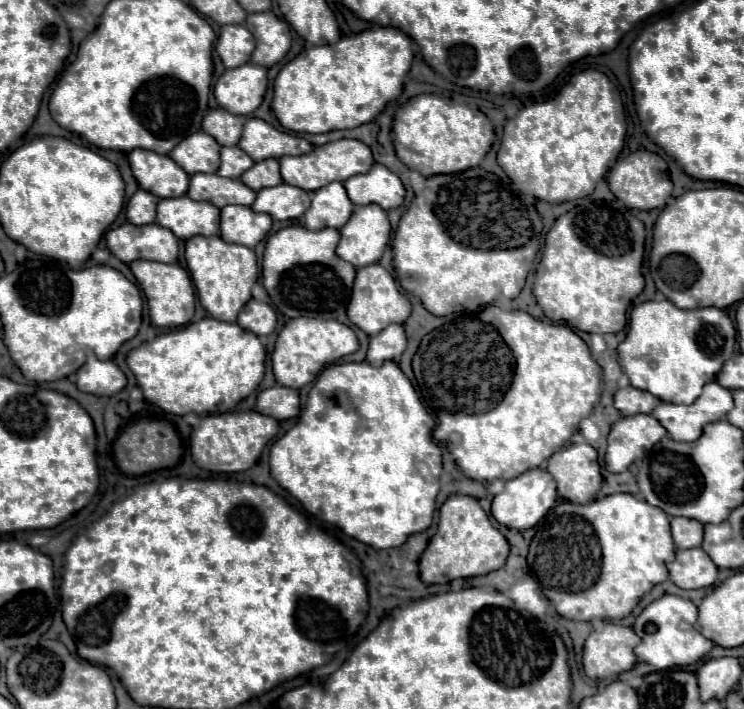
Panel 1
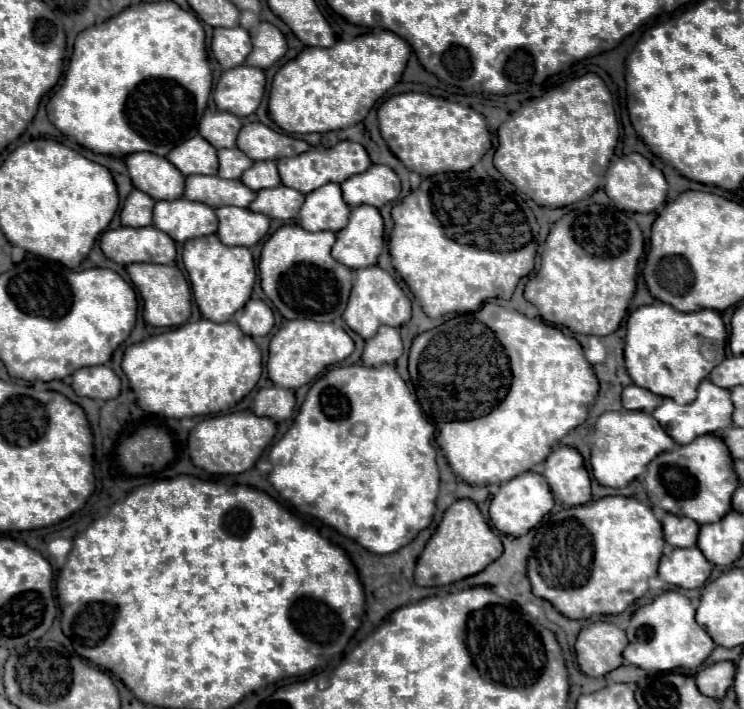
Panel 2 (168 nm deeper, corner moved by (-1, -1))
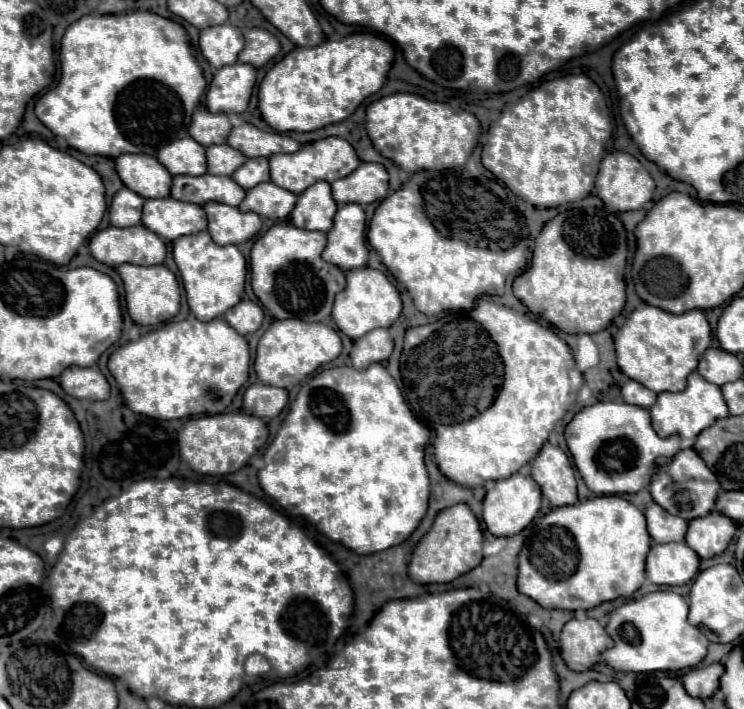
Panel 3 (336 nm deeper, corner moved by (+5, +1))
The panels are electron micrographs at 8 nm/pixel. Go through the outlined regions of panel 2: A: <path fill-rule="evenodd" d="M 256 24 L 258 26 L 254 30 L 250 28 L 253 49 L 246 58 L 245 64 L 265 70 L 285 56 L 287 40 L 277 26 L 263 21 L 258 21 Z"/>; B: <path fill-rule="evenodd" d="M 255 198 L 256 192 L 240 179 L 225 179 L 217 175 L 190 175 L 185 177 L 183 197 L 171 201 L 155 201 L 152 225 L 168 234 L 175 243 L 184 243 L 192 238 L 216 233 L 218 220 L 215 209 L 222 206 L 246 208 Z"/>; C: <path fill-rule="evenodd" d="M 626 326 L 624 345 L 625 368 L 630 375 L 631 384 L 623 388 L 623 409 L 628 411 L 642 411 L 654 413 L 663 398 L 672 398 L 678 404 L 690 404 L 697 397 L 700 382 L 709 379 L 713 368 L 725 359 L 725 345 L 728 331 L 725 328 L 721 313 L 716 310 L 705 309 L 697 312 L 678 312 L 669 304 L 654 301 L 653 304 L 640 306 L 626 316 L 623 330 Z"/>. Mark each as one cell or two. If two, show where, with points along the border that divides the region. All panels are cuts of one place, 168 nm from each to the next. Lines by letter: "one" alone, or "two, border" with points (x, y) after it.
A: one
B: two, border (183, 197), (202, 201), (214, 209)
C: two, border (632, 383), (646, 387), (663, 397)

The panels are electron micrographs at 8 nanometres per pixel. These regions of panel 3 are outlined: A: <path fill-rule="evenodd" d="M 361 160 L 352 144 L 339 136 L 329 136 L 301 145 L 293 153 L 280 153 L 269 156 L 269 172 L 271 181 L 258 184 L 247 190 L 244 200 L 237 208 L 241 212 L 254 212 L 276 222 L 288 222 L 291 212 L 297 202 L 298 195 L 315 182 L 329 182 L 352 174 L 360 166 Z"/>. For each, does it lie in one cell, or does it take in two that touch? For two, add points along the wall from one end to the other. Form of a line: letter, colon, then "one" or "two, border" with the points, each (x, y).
A: two, border (271, 181), (293, 191), (297, 195)

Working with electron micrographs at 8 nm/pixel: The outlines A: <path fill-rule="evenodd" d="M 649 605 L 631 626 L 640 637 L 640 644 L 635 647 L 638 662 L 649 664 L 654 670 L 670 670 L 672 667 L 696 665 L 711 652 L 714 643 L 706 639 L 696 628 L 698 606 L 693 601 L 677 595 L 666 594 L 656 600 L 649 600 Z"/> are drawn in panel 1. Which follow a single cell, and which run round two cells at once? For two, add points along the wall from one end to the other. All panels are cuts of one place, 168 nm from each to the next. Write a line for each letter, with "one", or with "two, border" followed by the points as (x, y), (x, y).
A: one

